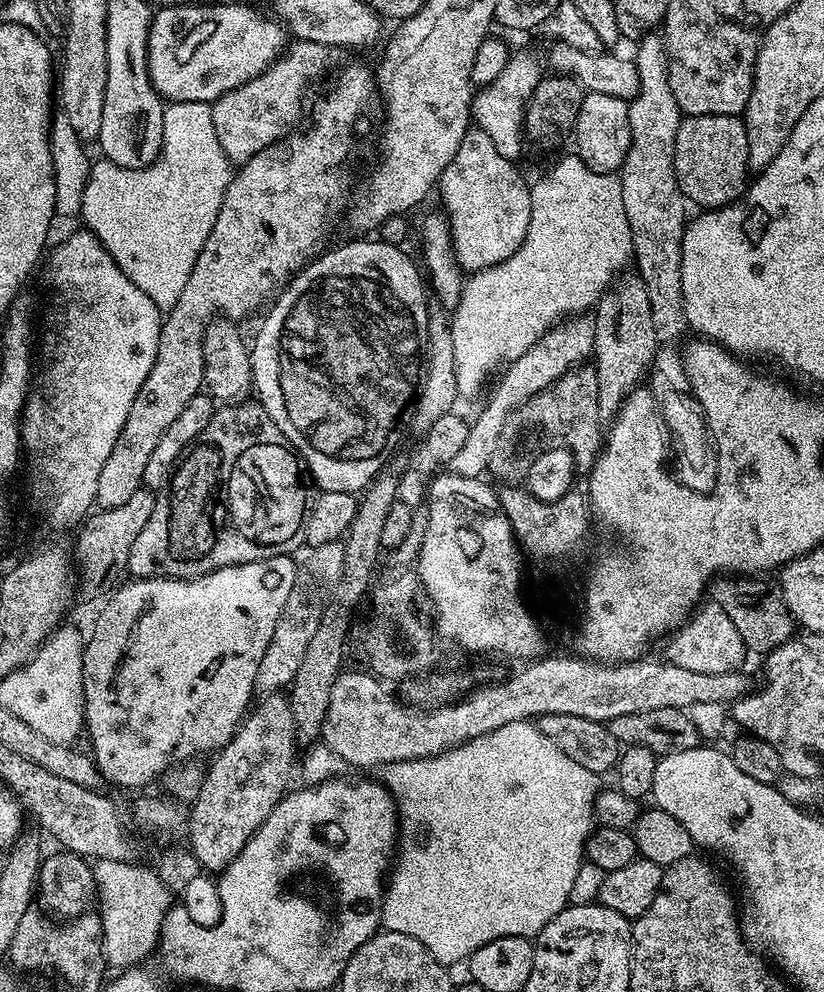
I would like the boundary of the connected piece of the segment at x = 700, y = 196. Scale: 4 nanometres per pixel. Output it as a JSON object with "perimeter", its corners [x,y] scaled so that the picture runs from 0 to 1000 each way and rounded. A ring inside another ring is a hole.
{"perimeter":[[[876,115],[830,117],[823,127],[823,139],[818,139],[818,171],[831,203],[840,205],[841,202],[846,211],[868,212],[892,206],[910,184],[902,120]]]}

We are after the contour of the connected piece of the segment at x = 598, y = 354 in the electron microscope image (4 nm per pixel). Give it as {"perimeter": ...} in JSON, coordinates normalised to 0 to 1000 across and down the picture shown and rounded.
{"perimeter":[[[774,278],[756,282],[728,299],[718,323],[722,329],[720,358],[726,377],[726,411],[733,423],[746,420],[758,401],[778,386],[777,381],[780,377],[783,380],[801,349],[783,286]]]}

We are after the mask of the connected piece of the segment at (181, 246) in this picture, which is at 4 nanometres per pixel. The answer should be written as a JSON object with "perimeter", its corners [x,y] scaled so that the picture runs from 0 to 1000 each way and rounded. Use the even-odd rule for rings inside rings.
{"perimeter":[[[245,103],[205,104],[199,110],[199,148],[197,150],[197,159],[188,161],[187,164],[180,165],[175,169],[149,169],[138,163],[121,159],[118,160],[118,165],[107,173],[107,161],[100,155],[100,149],[102,149],[101,142],[97,142],[93,136],[90,135],[84,121],[75,115],[64,118],[61,127],[59,145],[63,149],[63,162],[67,165],[67,210],[69,217],[72,219],[90,218],[97,213],[102,217],[103,224],[107,225],[103,226],[106,233],[113,234],[124,244],[124,248],[129,248],[133,260],[138,260],[138,264],[148,272],[148,276],[153,276],[153,280],[158,280],[158,284],[163,284],[163,288],[167,288],[167,292],[172,292],[172,296],[178,296],[182,304],[187,304],[194,311],[203,313],[209,310],[211,304],[216,304],[216,296],[221,296],[221,292],[226,292],[226,284],[235,272],[235,264],[240,260],[240,256],[245,252],[245,248],[265,220],[265,212],[269,208],[272,193],[277,191],[277,184],[280,183],[284,176],[283,162],[277,160],[277,156],[272,153],[269,143],[265,141],[265,135],[260,129],[257,105],[246,105]]]}

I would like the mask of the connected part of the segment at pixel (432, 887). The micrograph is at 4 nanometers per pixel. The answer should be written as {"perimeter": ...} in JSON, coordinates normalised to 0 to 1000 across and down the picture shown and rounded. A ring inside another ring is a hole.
{"perimeter":[[[630,726],[614,732],[604,732],[604,736],[595,736],[595,740],[585,740],[574,746],[567,746],[553,754],[541,756],[530,762],[518,762],[506,766],[489,766],[465,771],[464,789],[477,806],[481,807],[483,820],[483,858],[468,887],[464,908],[464,931],[467,936],[495,942],[507,947],[513,954],[536,973],[550,974],[567,969],[590,950],[600,950],[600,946],[610,944],[638,944],[649,946],[655,939],[682,916],[691,914],[693,893],[701,882],[705,871],[711,864],[709,853],[721,838],[723,831],[723,802],[731,797],[729,783],[710,773],[701,771],[672,747],[659,739],[649,729]]]}

